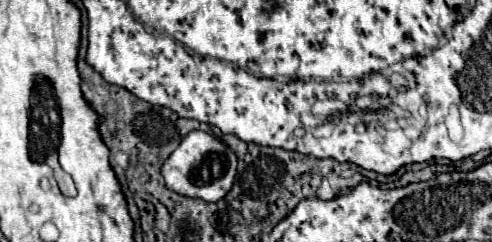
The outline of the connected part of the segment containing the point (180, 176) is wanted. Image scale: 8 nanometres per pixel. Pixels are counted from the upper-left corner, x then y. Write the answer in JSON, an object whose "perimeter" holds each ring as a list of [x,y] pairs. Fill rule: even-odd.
{"perimeter":[[[192,131],[188,133],[174,153],[162,163],[162,177],[168,189],[184,195],[184,197],[198,197],[208,203],[220,201],[232,187],[236,175],[236,155],[234,151],[224,145],[222,141],[214,139],[210,133]]]}

